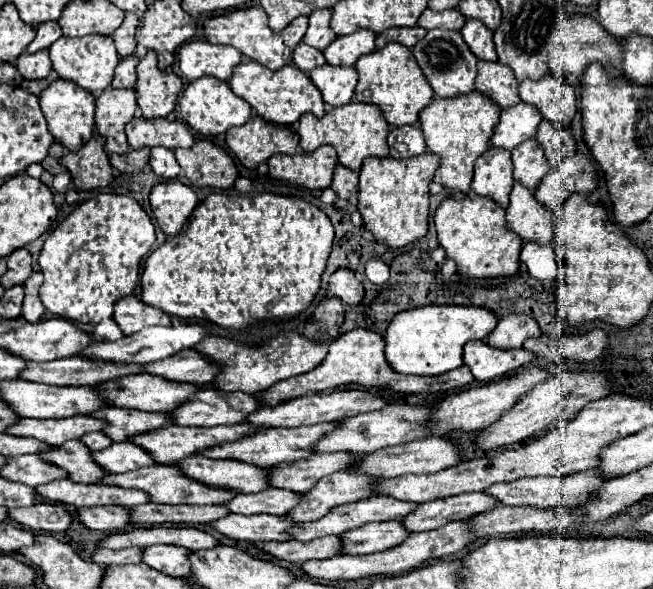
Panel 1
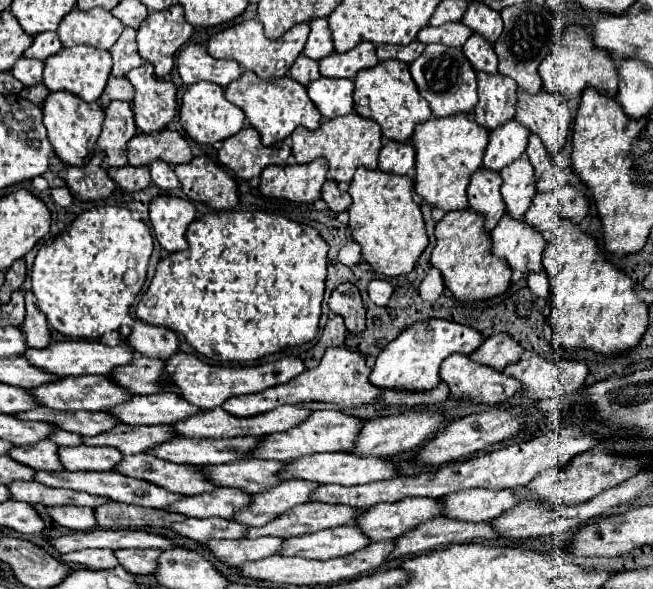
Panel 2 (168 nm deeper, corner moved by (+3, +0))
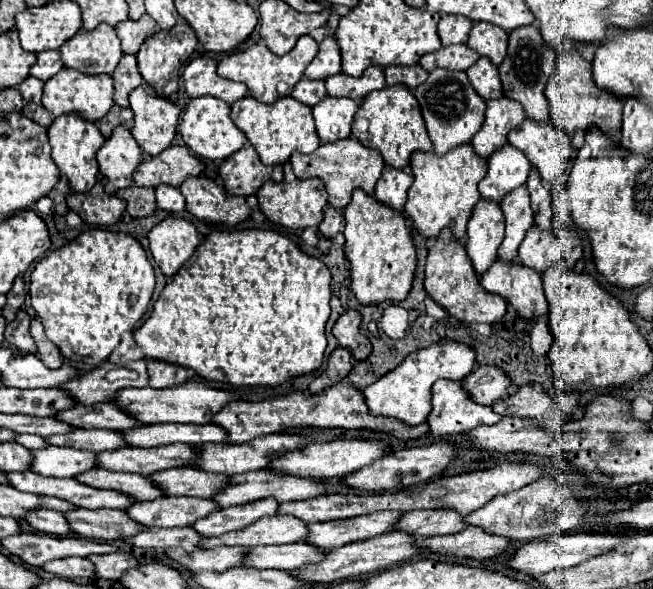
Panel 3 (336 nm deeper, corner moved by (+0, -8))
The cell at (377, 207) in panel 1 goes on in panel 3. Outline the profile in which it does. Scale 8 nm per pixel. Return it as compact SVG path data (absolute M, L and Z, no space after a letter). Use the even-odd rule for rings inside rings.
M356 188L350 204L344 208L344 218L346 218L344 252L346 252L346 258L350 260L350 272L352 272L350 290L356 294L356 298L362 304L378 304L384 300L404 300L412 288L414 270L418 266L416 244L410 234L410 228L406 226L406 216L402 212L378 202L374 196L366 194L362 188Z

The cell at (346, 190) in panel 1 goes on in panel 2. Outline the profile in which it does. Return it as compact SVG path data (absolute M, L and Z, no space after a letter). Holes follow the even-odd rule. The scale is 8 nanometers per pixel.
M327 180L323 184L323 196L321 198L325 200L327 208L333 212L345 212L351 204L351 196L345 190L341 190L339 184L335 184L331 180Z

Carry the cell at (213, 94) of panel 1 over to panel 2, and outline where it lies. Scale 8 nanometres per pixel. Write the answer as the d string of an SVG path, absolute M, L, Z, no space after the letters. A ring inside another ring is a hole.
M197 82L189 86L181 98L179 122L191 140L199 144L215 144L215 142L223 142L229 136L237 134L245 126L245 116L239 108L227 102L221 86L211 84L211 82Z

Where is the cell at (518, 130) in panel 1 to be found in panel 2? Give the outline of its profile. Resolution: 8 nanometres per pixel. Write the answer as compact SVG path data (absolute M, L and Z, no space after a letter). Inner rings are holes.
M509 120L507 124L495 128L489 134L489 146L485 150L483 168L501 172L507 164L513 164L525 154L529 140L527 128L523 124L517 124L517 120Z

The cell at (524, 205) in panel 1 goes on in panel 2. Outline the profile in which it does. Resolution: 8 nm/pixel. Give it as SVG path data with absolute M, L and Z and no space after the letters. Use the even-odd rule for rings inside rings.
M507 214L491 232L491 254L503 258L511 270L519 270L521 274L543 270L541 254L545 244L545 238L535 228Z

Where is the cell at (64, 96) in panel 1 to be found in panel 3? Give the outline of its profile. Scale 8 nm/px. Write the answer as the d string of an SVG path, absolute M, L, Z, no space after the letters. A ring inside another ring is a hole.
M62 114L54 118L52 126L48 128L48 138L52 146L52 158L72 186L74 192L88 192L98 180L98 164L96 152L104 144L104 136L98 130L98 124L90 124L90 120L82 120L80 114Z

